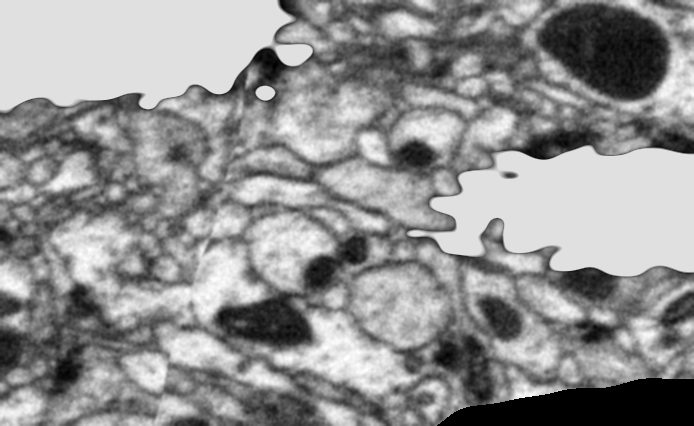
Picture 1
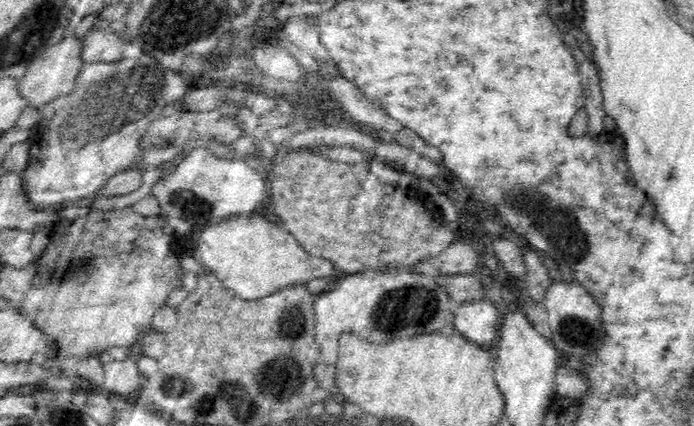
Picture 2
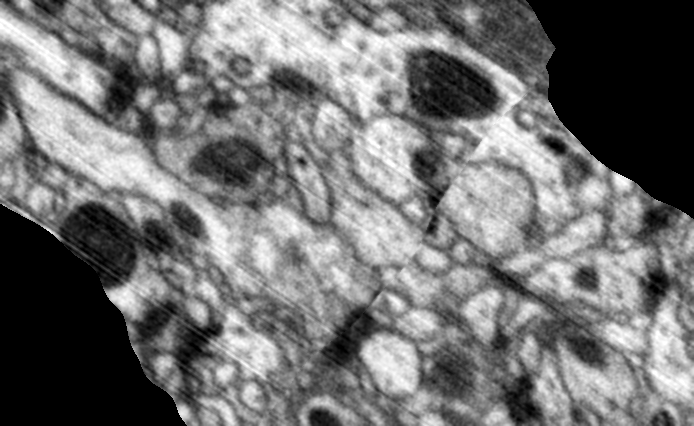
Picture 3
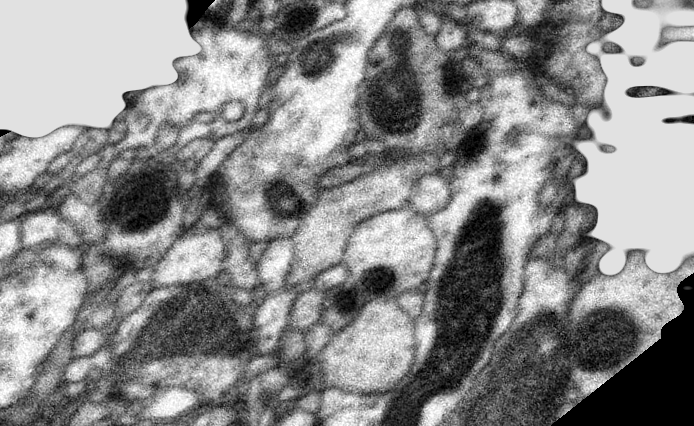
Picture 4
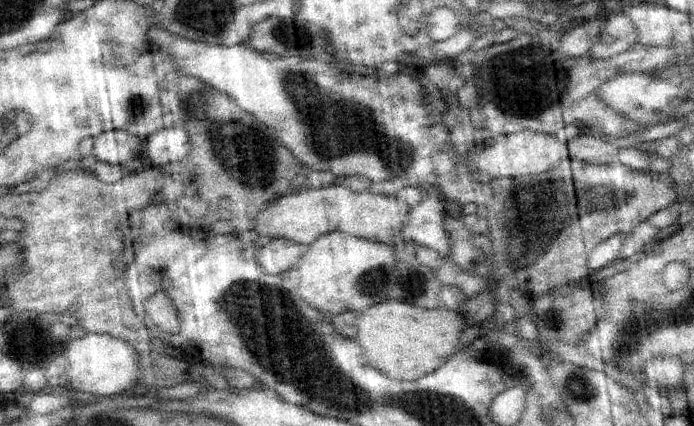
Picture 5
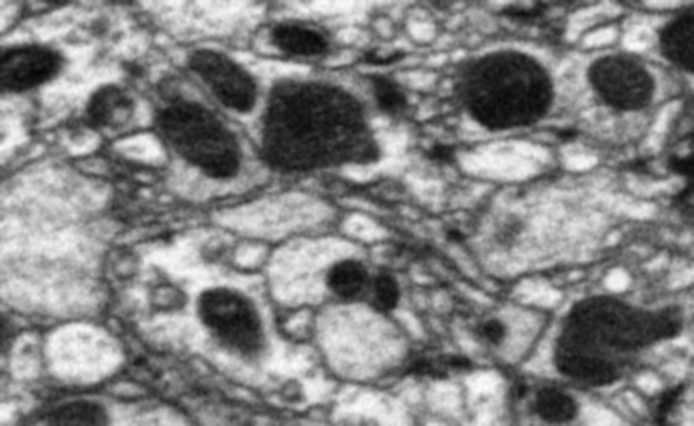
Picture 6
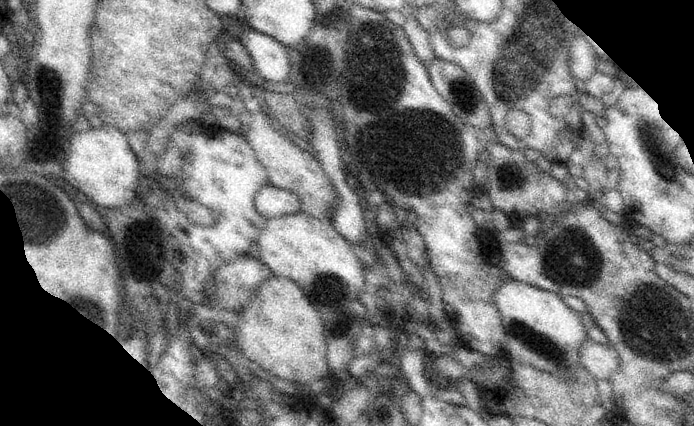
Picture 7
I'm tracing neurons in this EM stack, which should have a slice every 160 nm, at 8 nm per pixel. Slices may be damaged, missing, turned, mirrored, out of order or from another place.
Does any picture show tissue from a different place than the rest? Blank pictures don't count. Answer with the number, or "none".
2

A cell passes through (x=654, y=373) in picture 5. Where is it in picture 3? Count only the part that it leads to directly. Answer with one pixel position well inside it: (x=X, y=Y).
(x=629, y=338)

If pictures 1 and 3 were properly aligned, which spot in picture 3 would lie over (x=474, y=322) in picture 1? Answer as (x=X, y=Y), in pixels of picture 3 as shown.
(x=556, y=257)

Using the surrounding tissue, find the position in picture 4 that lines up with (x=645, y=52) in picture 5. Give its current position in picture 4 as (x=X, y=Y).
(x=16, y=268)

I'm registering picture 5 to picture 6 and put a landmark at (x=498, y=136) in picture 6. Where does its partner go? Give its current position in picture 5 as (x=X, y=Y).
(x=528, y=132)

